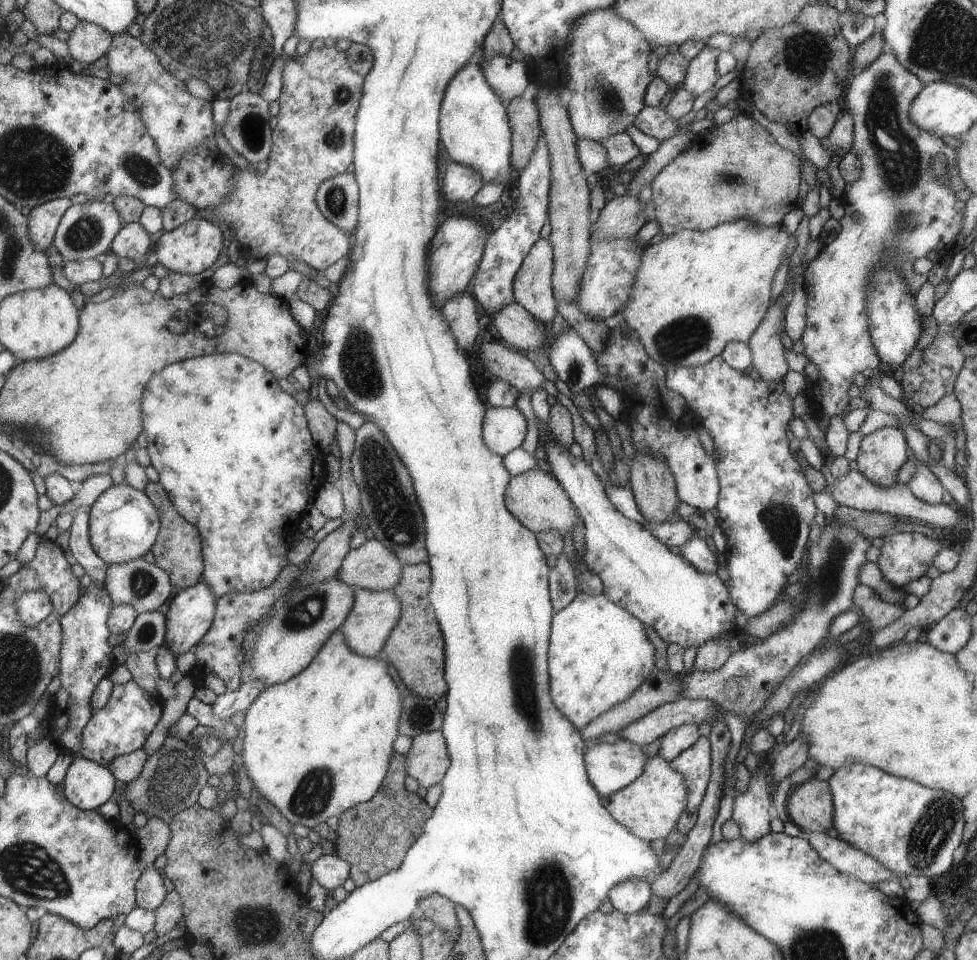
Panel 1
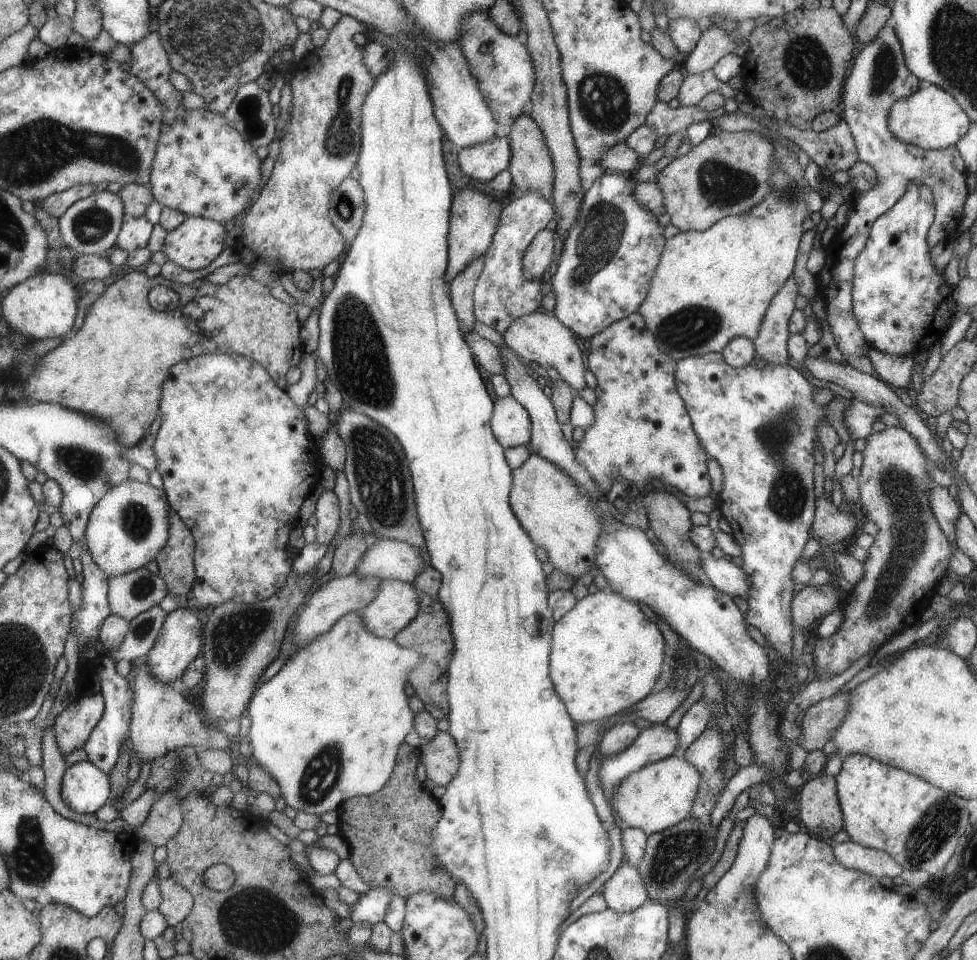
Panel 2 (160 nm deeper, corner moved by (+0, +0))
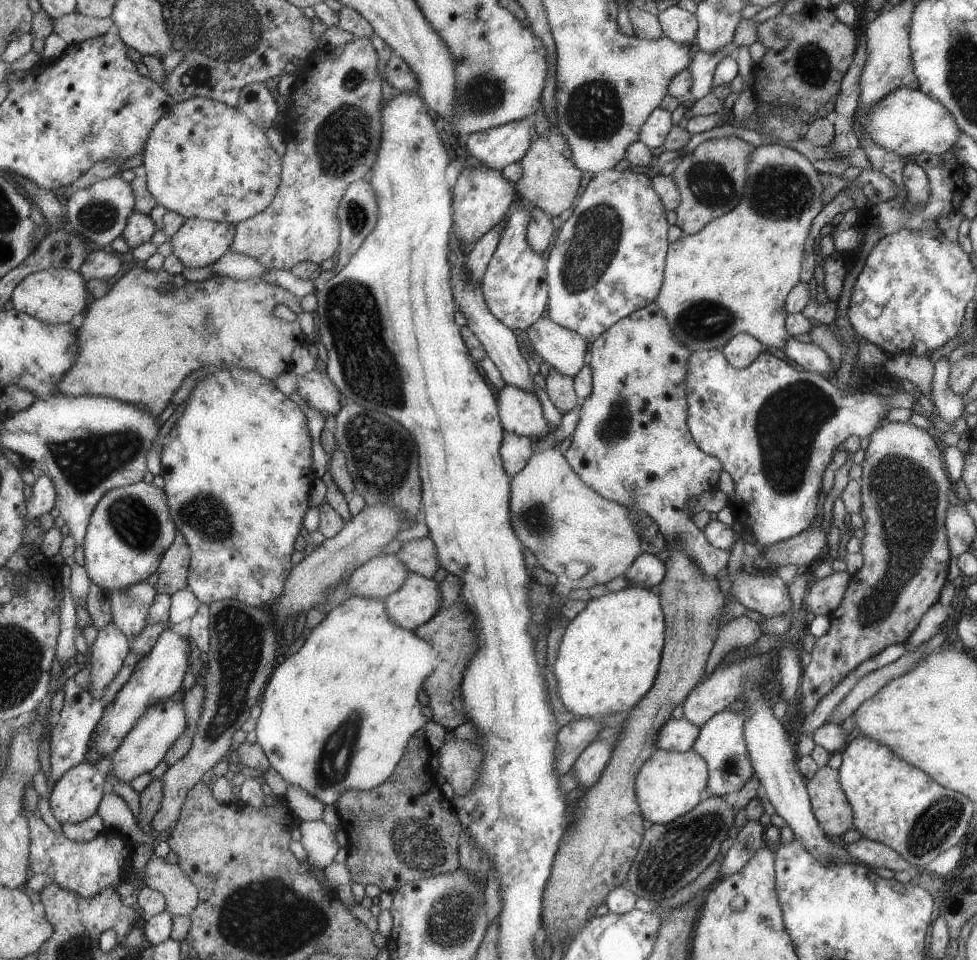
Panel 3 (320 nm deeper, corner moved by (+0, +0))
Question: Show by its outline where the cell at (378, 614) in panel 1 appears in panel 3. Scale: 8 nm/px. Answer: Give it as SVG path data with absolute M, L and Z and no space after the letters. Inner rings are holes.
M409 572L402 586L383 599L388 617L396 625L412 632L431 620L439 612L442 602L437 581L438 577Z

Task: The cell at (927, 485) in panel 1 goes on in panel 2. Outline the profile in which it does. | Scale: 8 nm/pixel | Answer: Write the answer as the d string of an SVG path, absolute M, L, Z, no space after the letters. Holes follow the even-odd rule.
M936 484L934 490L930 491L930 504L939 526L947 535L947 540L955 545L954 524L961 512L951 488L943 488Z

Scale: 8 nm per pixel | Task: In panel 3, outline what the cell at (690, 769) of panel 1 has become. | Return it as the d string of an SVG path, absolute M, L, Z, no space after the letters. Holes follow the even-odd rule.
M723 709L700 726L699 736L691 749L703 756L708 766L709 795L724 796L728 792L737 792L754 773L752 762L749 762L748 750L745 750L746 742L743 742L744 730L741 730L741 726L744 726L745 722L743 712Z

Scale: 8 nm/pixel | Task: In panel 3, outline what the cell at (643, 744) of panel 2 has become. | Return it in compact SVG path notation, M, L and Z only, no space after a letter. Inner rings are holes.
M669 718L656 735L654 747L656 750L673 752L689 750L694 746L700 730L701 728L685 718Z

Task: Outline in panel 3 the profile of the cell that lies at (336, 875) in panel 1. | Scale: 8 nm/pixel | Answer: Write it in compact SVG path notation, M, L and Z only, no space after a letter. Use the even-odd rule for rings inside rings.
M322 819L301 821L298 830L300 831L299 842L307 854L307 865L315 869L324 869L333 861L333 856L339 850L329 825Z

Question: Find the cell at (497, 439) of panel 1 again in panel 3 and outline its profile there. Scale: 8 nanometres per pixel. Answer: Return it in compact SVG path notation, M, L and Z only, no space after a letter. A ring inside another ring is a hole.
M503 385L499 390L498 396L498 415L502 418L504 431L514 432L516 435L526 437L543 435L553 432L553 427L543 418L541 413L541 403L535 393L528 390L521 390L513 385Z

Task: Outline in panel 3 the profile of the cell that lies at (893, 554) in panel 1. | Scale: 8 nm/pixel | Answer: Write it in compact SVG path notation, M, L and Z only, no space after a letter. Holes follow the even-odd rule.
M890 422L879 425L868 436L869 443L864 450L859 480L863 537L861 541L861 568L850 575L850 583L839 606L829 617L829 630L816 638L811 650L811 660L803 667L800 680L798 707L804 715L809 714L815 704L859 662L875 656L889 644L904 643L915 630L923 613L937 602L939 590L947 576L949 560L948 538L945 538L943 522L948 510L947 492L949 480L941 468L941 458L935 440L920 427L905 422Z

